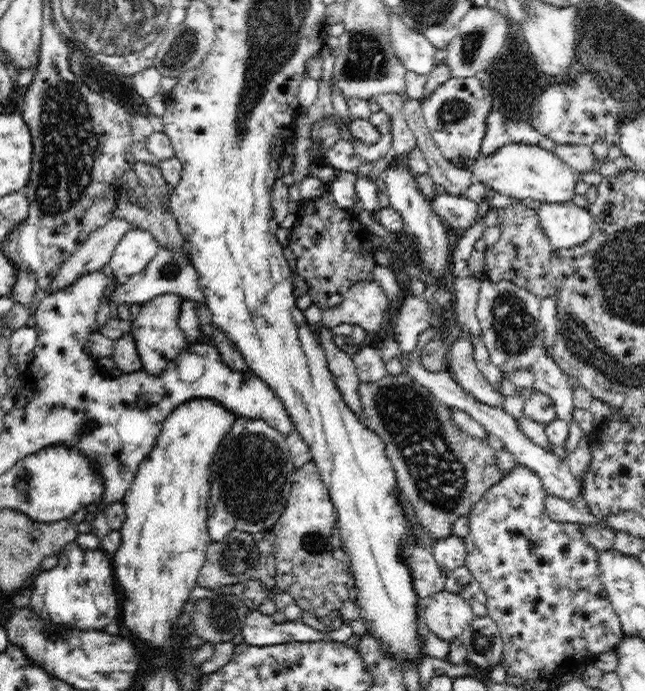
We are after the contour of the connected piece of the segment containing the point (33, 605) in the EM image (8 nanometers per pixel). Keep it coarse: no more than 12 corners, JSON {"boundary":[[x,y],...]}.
{"boundary":[[65,544],[30,582],[30,609],[104,631],[119,617],[110,556]]}

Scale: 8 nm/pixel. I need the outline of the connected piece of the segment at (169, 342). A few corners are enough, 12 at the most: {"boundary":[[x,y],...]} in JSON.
{"boundary":[[180,296],[142,303],[130,333],[150,376],[191,345]]}

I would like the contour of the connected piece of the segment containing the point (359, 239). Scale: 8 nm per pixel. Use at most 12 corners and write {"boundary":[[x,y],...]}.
{"boundary":[[330,193],[300,207],[288,244],[312,305],[373,280],[372,236]]}

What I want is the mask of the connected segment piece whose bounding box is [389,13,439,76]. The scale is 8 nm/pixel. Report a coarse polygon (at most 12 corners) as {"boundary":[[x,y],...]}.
{"boundary":[[390,14],[390,41],[407,68],[427,76],[437,65],[434,46]]}

